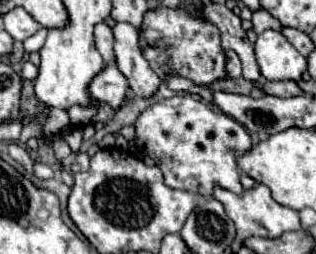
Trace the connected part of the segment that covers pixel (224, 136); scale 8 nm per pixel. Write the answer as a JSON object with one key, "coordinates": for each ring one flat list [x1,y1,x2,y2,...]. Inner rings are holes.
{"coordinates":[[176,95,146,107,134,121,138,147,156,161,168,187,212,195,216,183,232,193,242,193,236,159,252,149,252,139,236,119,214,109,212,103,196,101,192,95]]}

